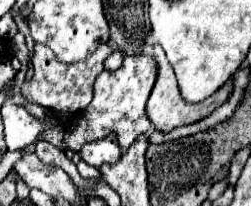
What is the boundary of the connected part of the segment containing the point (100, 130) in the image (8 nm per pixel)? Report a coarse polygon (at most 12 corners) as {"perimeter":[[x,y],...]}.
{"perimeter":[[126,56],[94,82],[64,134],[72,150],[116,132],[122,152],[152,126],[154,58]]}

